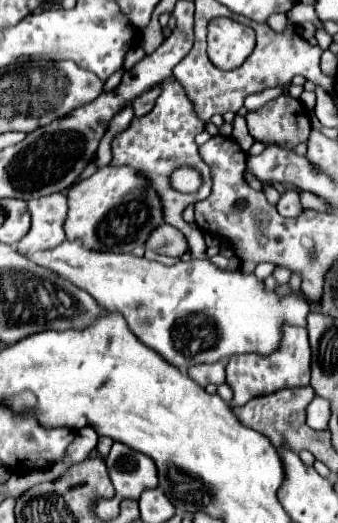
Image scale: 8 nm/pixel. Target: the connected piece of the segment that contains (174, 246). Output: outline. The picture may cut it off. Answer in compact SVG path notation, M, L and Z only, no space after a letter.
M161 223L147 237L145 249L151 249L155 253L169 255L169 257L181 257L181 255L187 253L187 241L175 227L171 227L167 223Z

